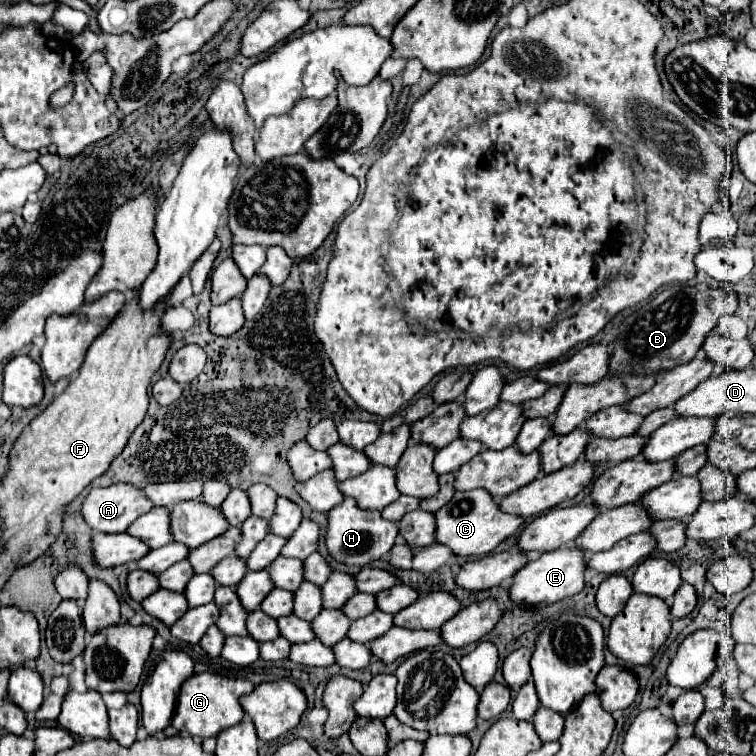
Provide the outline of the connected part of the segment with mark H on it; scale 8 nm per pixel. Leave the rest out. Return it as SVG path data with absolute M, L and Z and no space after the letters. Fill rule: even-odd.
M345 497L341 505L329 511L329 527L327 527L325 543L335 561L347 565L367 565L389 553L389 549L395 545L397 535L399 535L397 523L383 519L381 511L357 509L357 501L353 501L353 497Z

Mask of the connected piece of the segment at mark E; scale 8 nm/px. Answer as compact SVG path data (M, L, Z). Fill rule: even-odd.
M575 545L553 549L553 553L541 553L537 559L529 561L521 571L517 571L509 593L511 599L517 603L529 603L529 605L555 603L585 589L585 571L587 571L585 551L581 551Z

